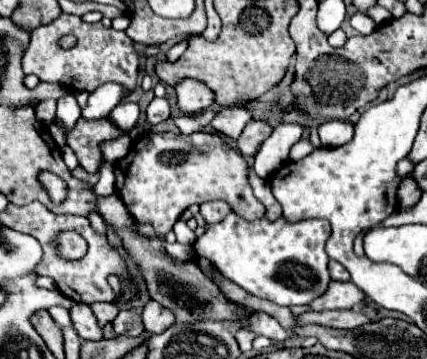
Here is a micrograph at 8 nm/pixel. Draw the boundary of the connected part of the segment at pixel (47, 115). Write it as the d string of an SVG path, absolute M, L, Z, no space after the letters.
M49 99L40 102L35 107L36 119L43 123L50 123L54 120L56 113L56 100Z

